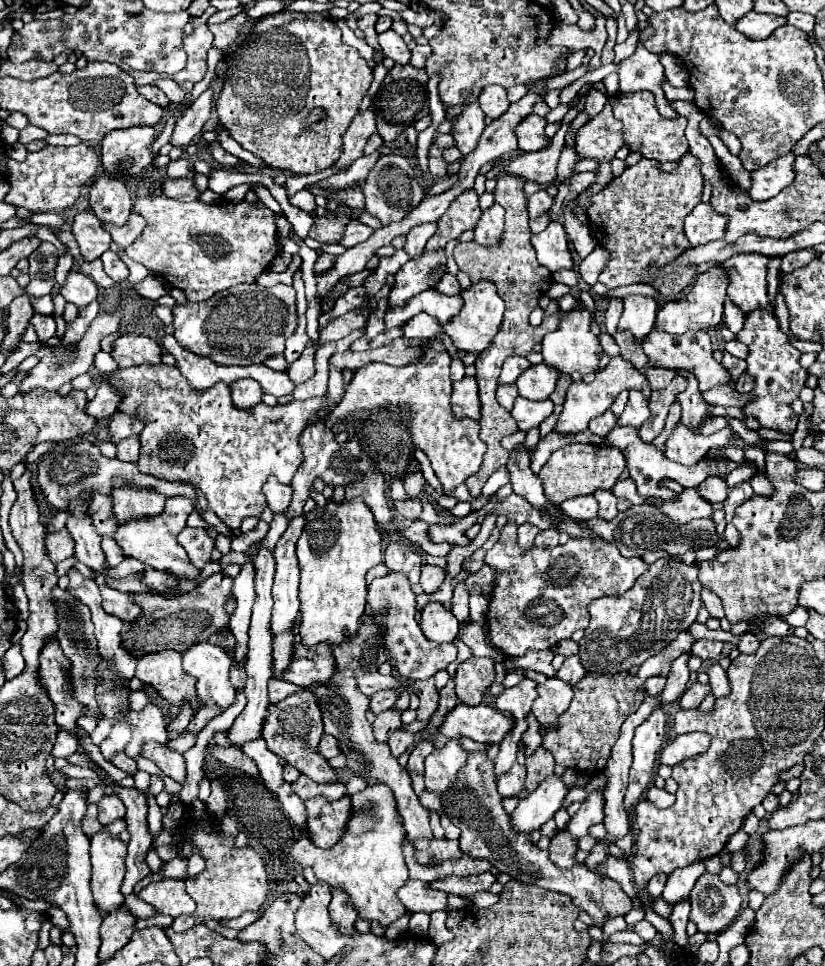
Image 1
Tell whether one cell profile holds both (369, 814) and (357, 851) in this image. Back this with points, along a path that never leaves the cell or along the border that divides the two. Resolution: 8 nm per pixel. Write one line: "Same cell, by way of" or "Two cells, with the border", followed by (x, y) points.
Same cell, by way of (377, 837)

